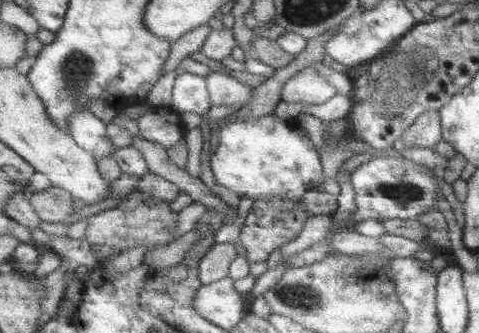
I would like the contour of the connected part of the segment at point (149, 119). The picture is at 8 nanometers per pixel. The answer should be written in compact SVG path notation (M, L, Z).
M171 105L151 107L137 122L141 136L160 143L167 149L184 142L184 135L187 133L181 112Z

